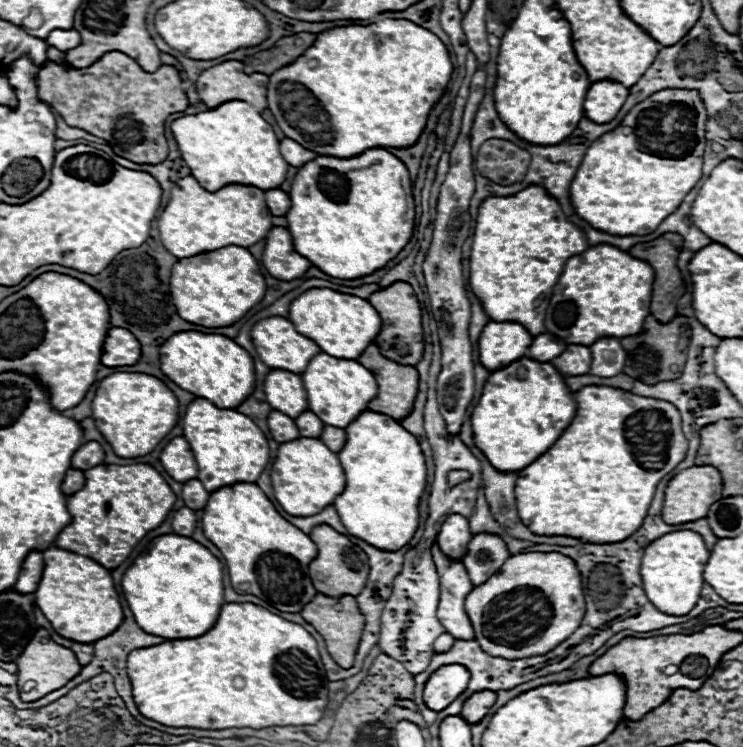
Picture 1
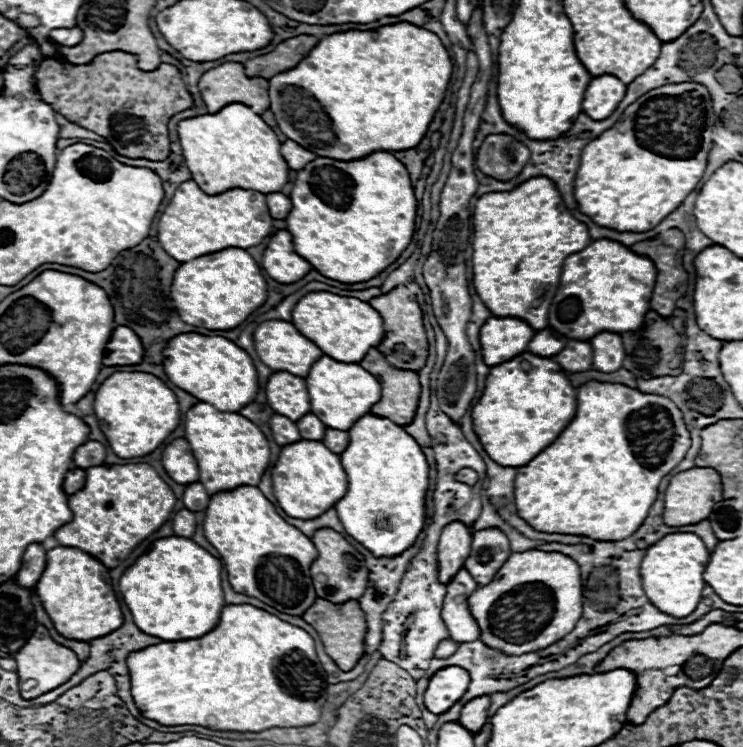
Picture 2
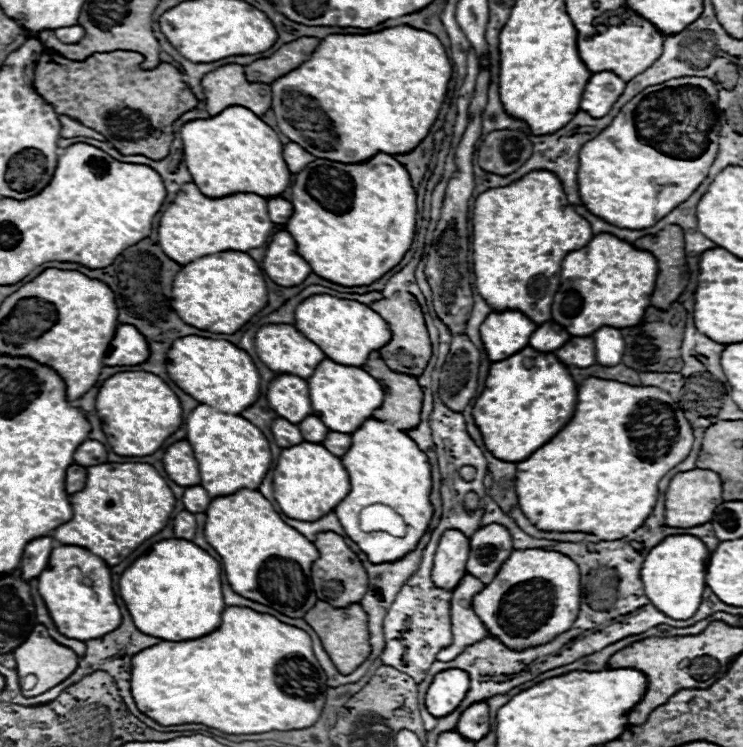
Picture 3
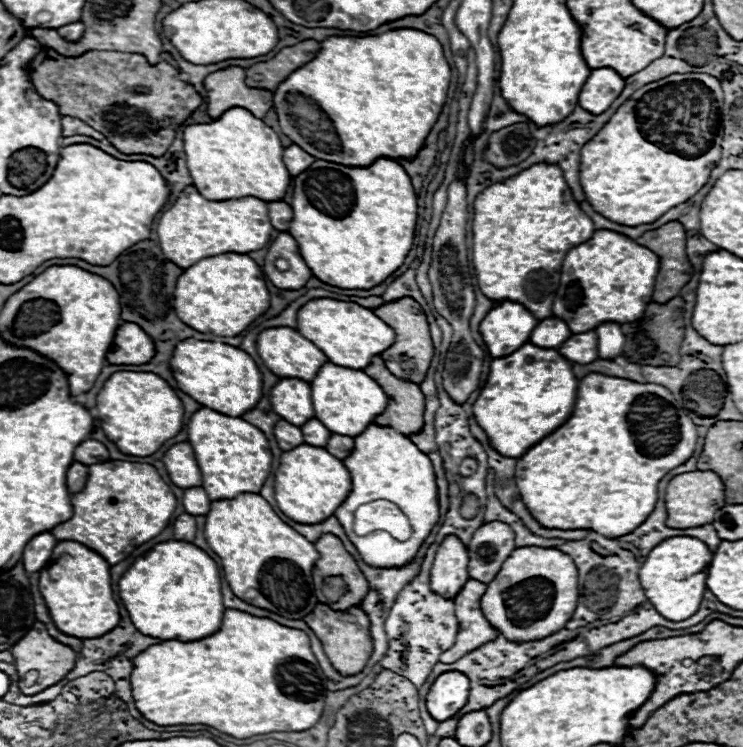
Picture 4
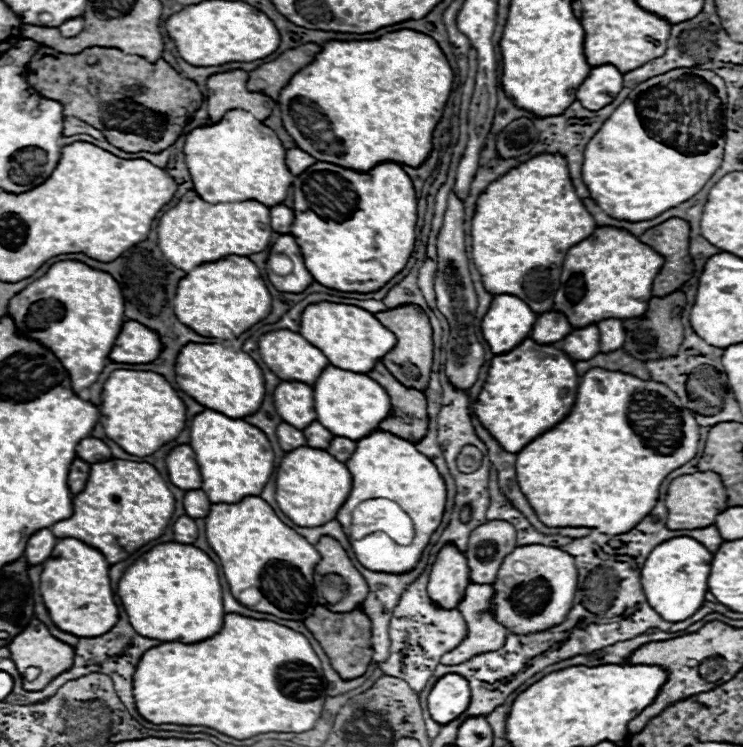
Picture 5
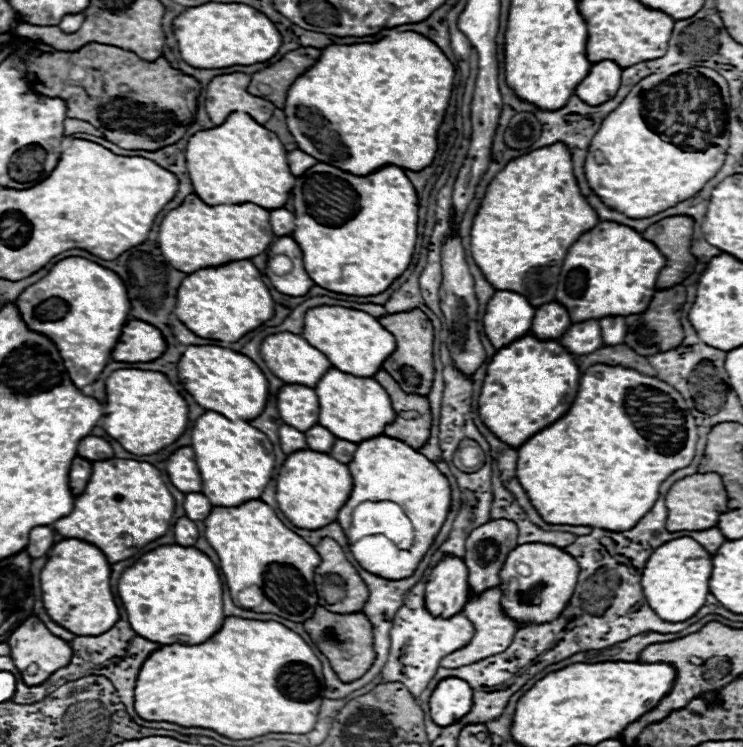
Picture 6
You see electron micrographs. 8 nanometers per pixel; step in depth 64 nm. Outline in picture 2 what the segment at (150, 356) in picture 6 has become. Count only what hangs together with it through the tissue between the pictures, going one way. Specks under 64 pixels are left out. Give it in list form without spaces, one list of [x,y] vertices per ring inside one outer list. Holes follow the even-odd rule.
[[[120,328],[112,332],[112,340],[108,340],[108,348],[104,352],[106,366],[132,366],[140,364],[144,358],[144,346],[140,338],[130,328]]]

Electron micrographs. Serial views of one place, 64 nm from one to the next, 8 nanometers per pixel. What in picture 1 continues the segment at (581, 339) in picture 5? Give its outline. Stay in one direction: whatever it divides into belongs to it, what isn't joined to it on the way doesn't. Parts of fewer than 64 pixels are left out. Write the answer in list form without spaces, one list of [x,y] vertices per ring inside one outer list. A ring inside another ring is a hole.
[[[568,344],[566,350],[560,356],[556,356],[556,360],[552,360],[552,364],[564,376],[588,374],[590,372],[590,362],[592,362],[590,348],[582,346],[582,344],[574,344],[574,346]]]

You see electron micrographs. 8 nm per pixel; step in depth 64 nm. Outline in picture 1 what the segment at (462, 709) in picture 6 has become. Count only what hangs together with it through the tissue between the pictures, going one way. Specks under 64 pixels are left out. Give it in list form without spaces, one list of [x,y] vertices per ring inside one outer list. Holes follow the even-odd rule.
[[[448,664],[438,668],[426,682],[424,704],[434,712],[444,710],[452,700],[456,700],[456,696],[460,696],[460,692],[464,692],[468,680],[470,672],[460,664]]]

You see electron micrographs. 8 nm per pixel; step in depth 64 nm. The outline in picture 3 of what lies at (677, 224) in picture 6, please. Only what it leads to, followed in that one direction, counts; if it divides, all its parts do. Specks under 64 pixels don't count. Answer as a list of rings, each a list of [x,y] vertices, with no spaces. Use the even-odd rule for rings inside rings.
[[[670,224],[658,234],[642,236],[634,242],[636,248],[648,250],[658,260],[658,280],[650,304],[662,310],[678,300],[688,284],[688,264],[684,254],[684,232],[680,226]]]

